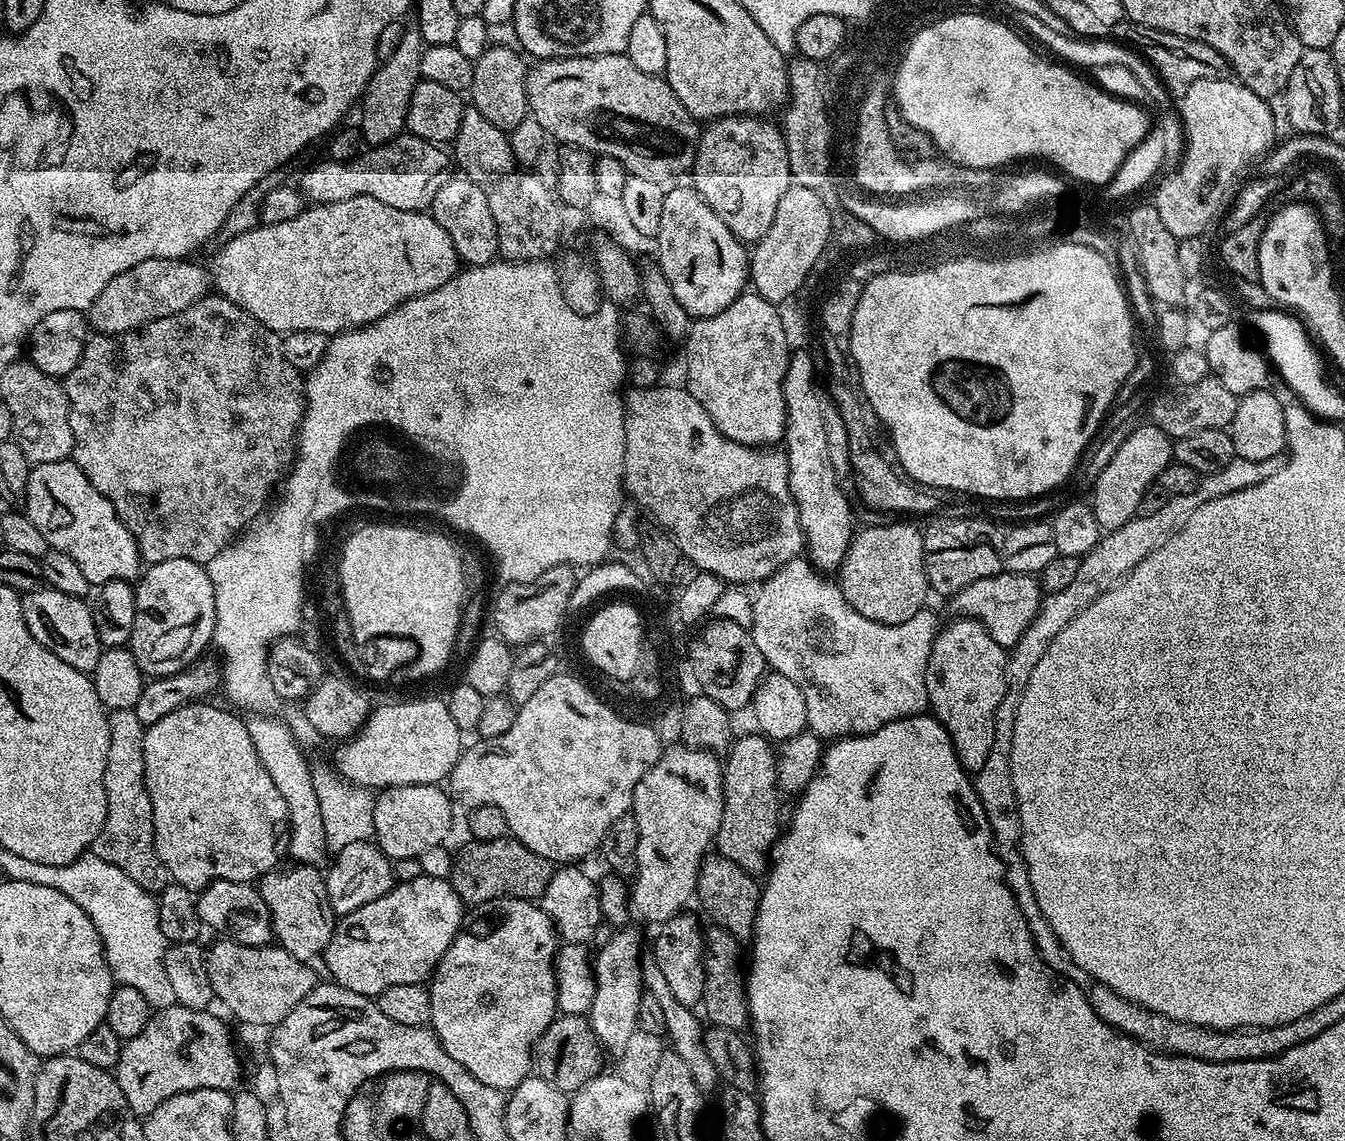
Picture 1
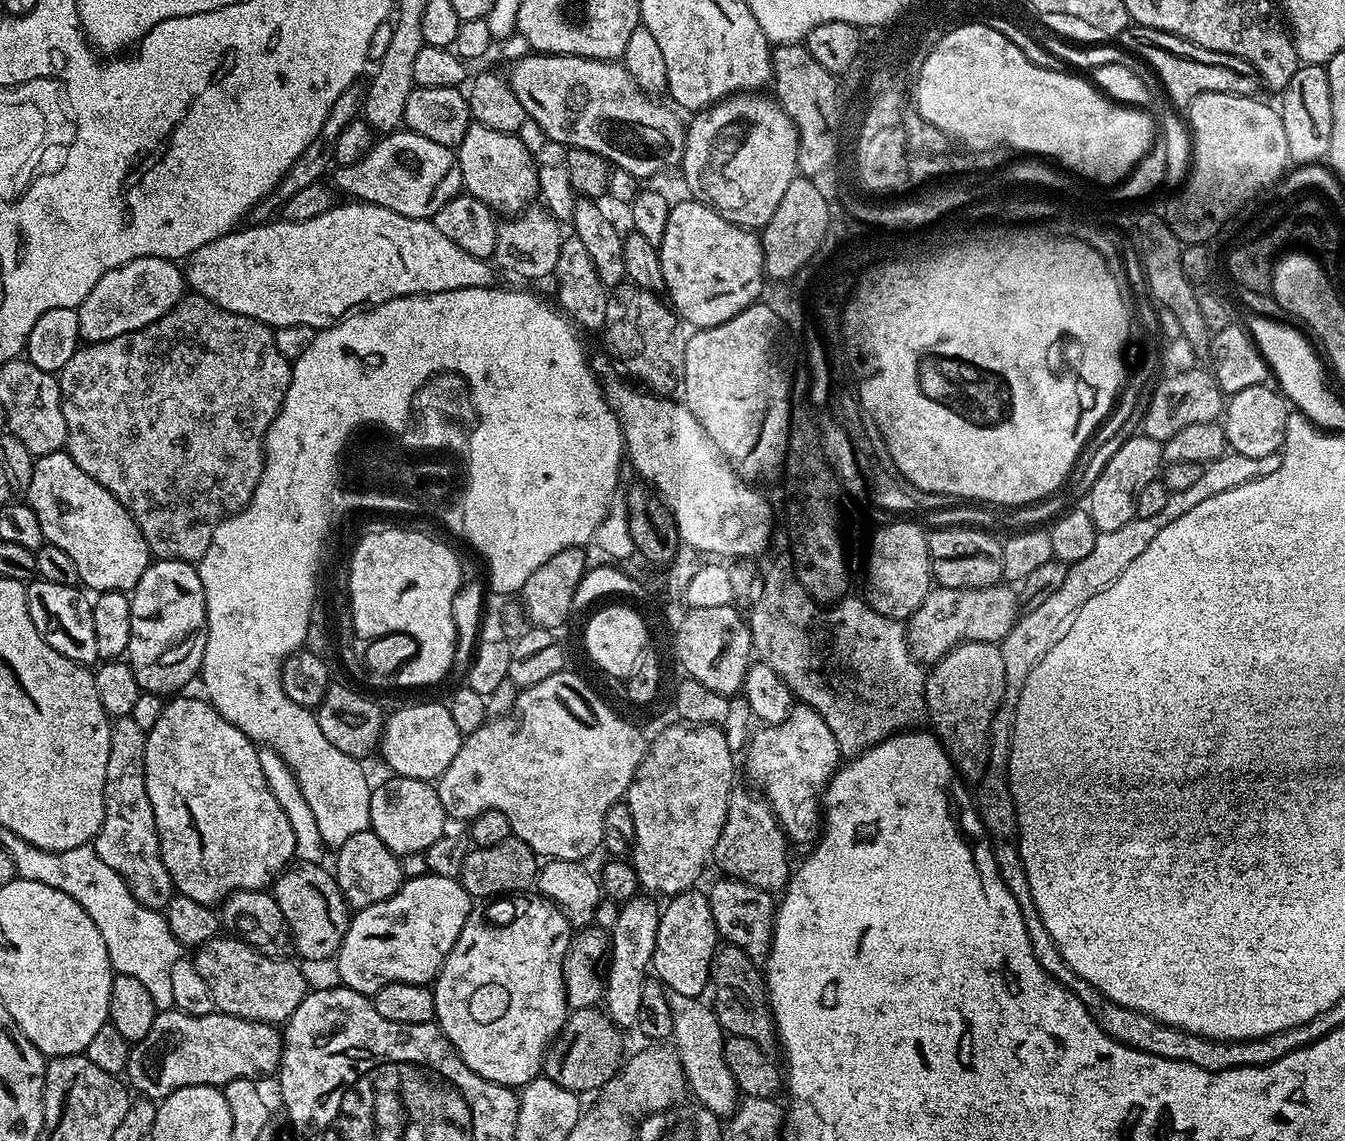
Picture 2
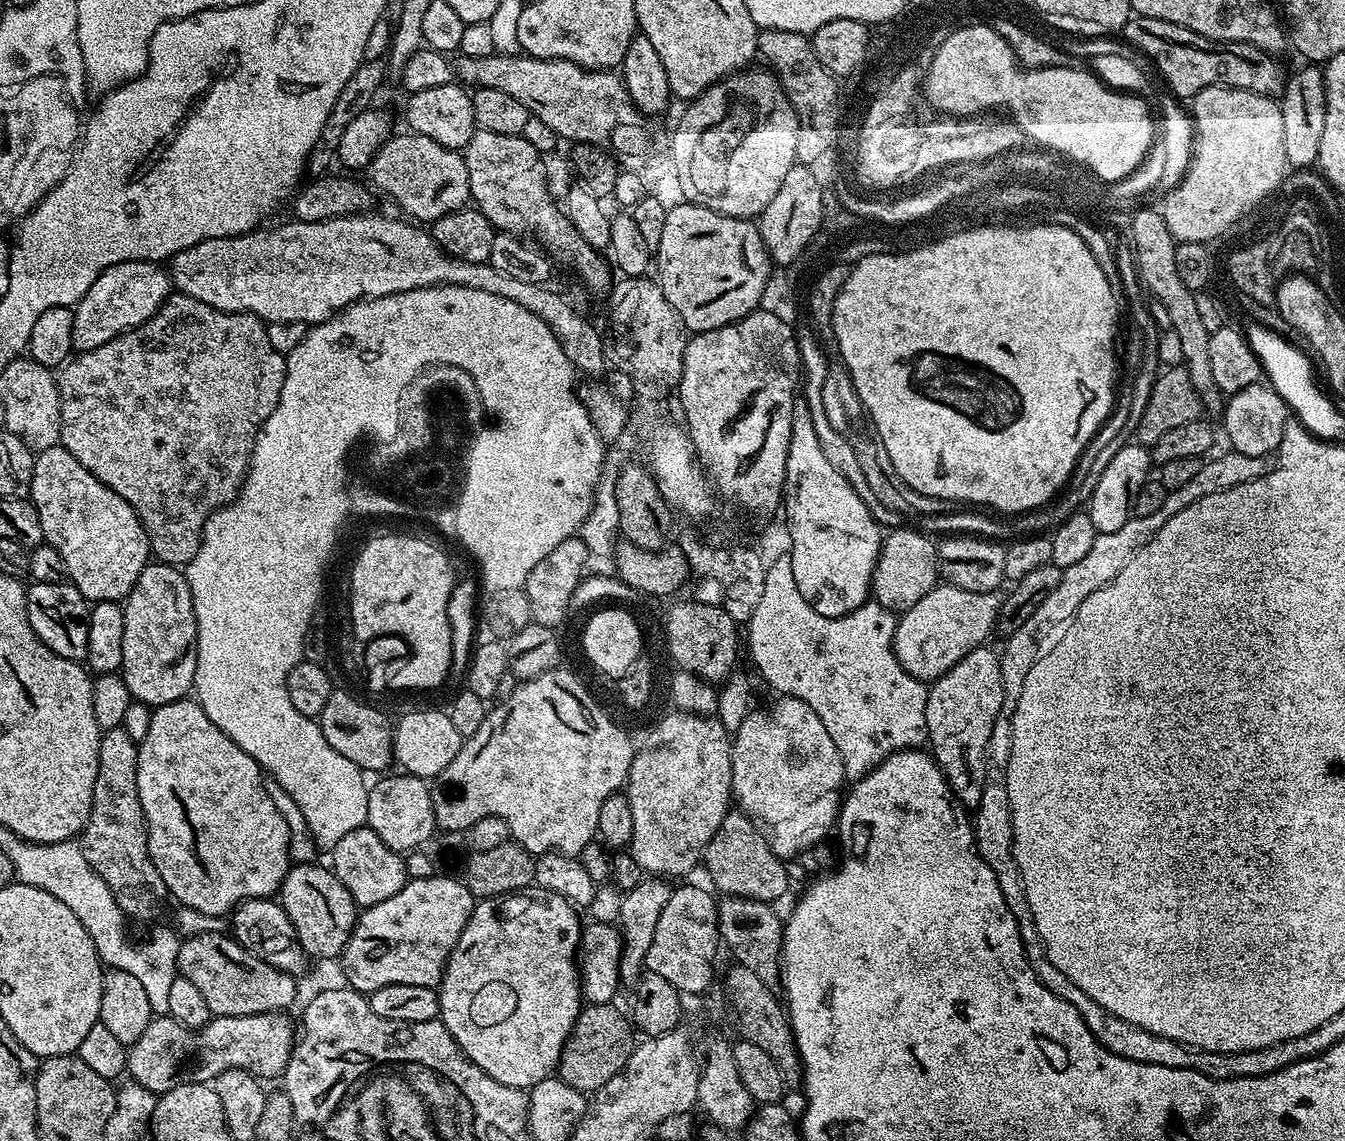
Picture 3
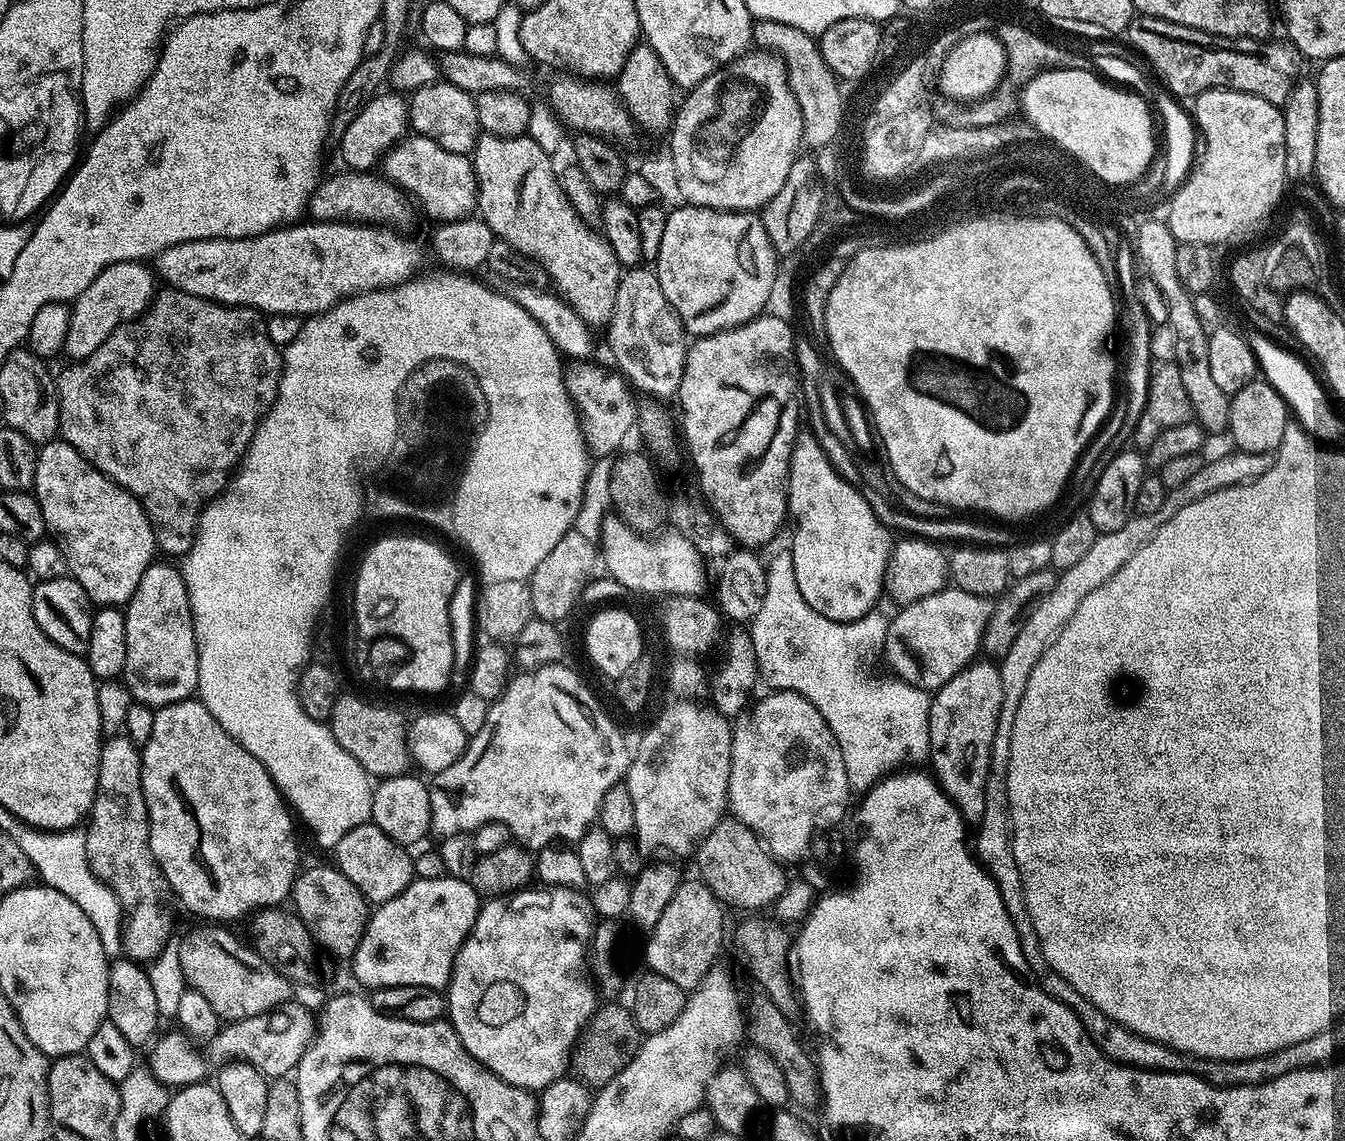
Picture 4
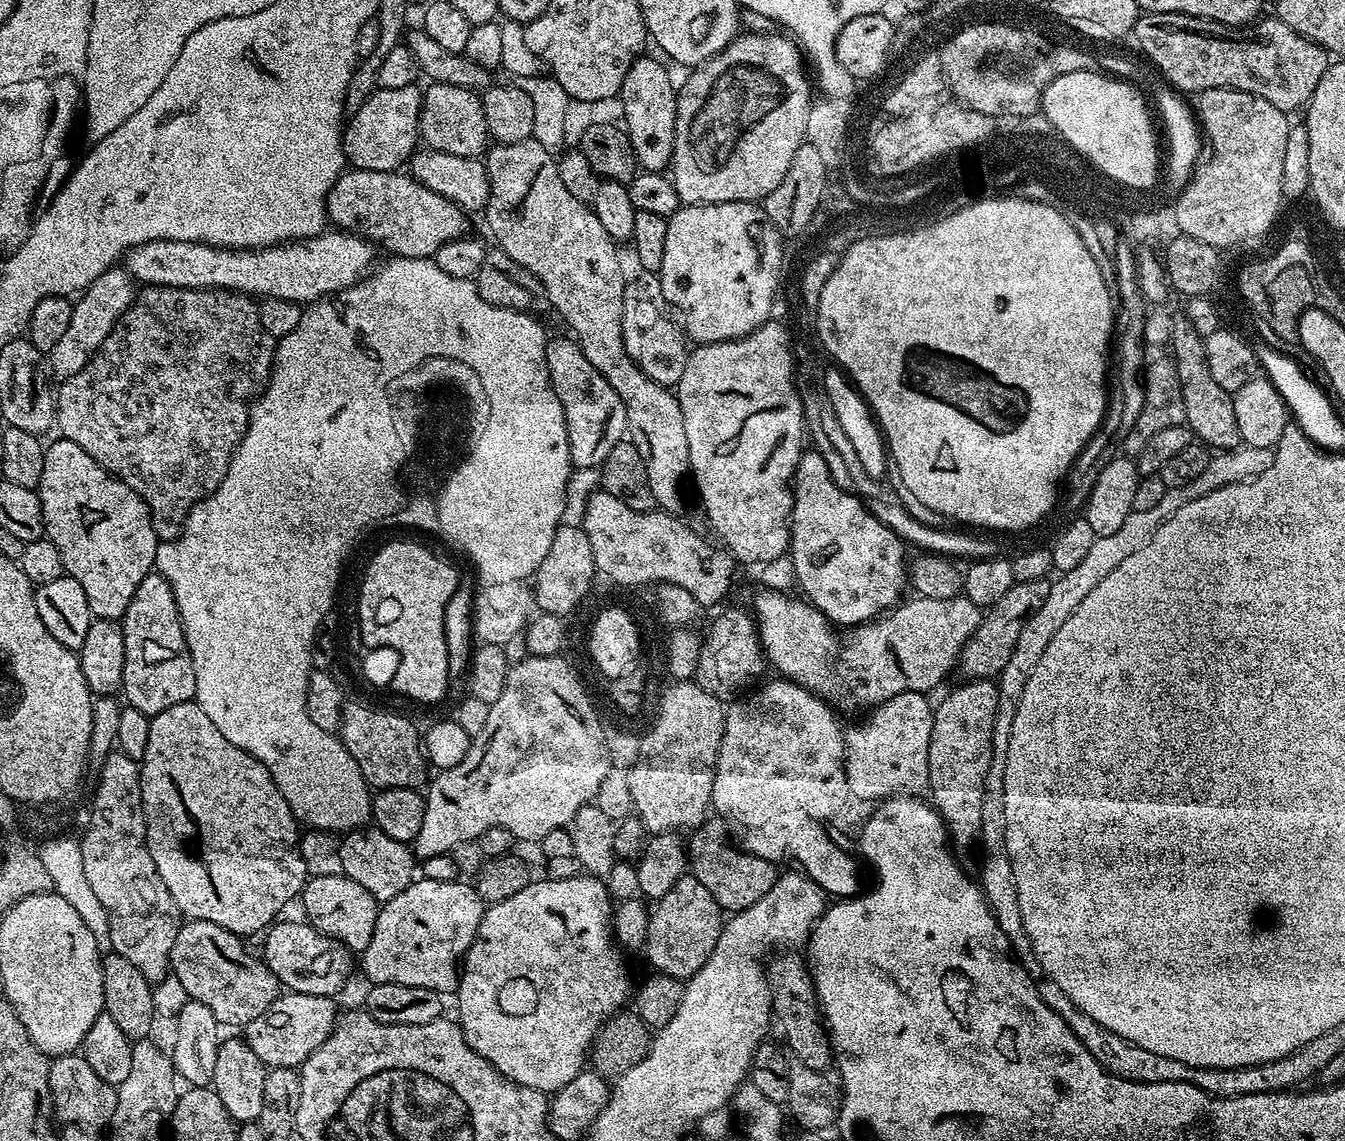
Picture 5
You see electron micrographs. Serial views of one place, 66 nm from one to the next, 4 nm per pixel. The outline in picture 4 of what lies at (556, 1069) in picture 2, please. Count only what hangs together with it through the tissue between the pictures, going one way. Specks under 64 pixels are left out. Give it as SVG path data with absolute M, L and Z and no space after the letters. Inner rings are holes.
M609 1001L597 1009L573 1049L571 1065L575 1075L586 1084L601 1087L621 1072L643 1043L644 1036L633 1020L631 1009L624 1003Z

